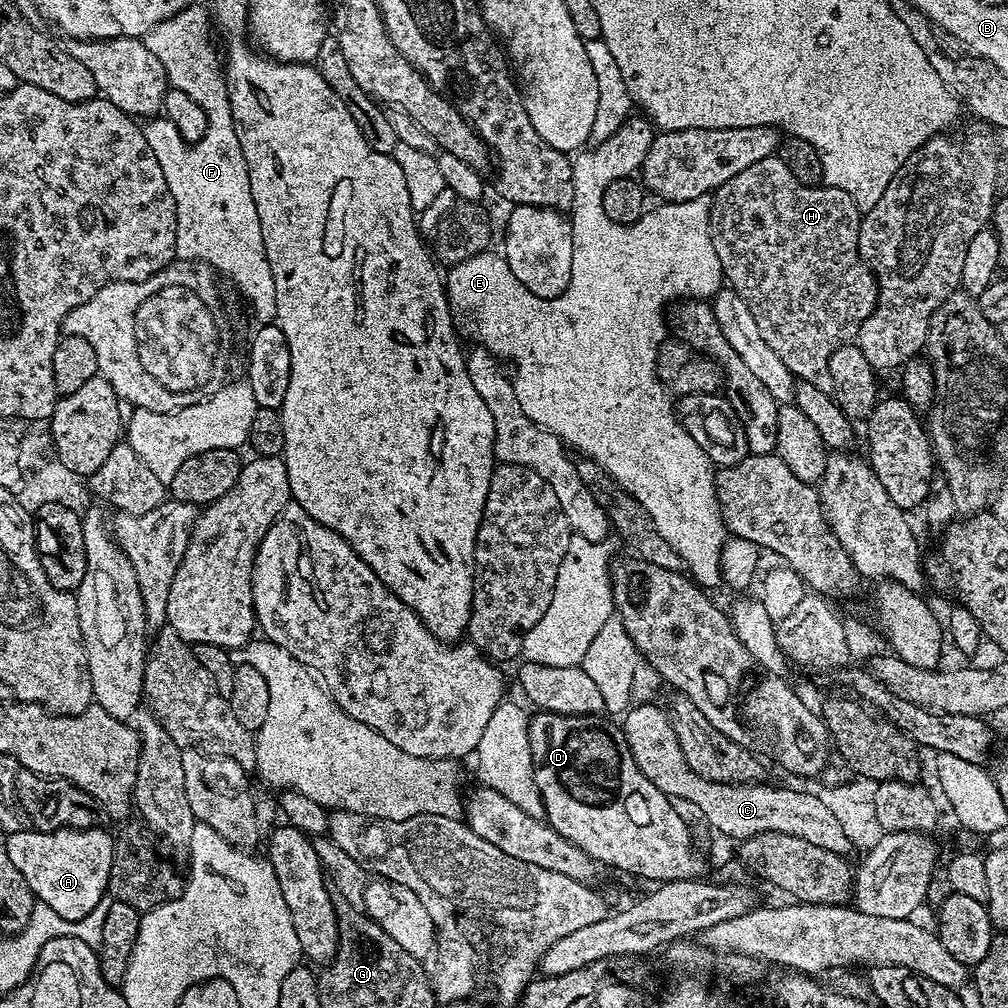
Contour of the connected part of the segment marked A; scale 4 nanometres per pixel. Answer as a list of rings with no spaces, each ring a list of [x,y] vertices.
[[[104,826],[95,828],[59,828],[57,832],[38,832],[21,830],[7,833],[6,851],[15,869],[19,870],[30,886],[33,896],[41,905],[50,906],[53,917],[61,916],[64,922],[86,918],[89,908],[105,899],[110,878],[110,866],[116,845],[113,833]]]

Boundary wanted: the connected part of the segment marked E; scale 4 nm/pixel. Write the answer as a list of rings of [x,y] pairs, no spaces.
[[[633,114],[628,117],[626,123],[618,126],[618,130],[614,130],[614,134],[610,134],[610,138],[606,138],[606,142],[575,153],[572,160],[574,202],[570,209],[570,223],[573,236],[572,272],[570,282],[568,282],[566,290],[560,296],[554,299],[544,299],[536,296],[515,277],[503,255],[488,252],[489,250],[471,253],[461,263],[453,265],[445,275],[445,288],[448,294],[448,302],[452,305],[453,311],[468,314],[474,322],[476,334],[479,338],[477,341],[497,359],[513,360],[516,363],[516,372],[514,371],[512,376],[513,384],[518,397],[518,406],[522,406],[526,418],[530,418],[535,424],[546,429],[546,431],[554,433],[558,439],[564,441],[569,449],[575,450],[577,448],[583,457],[593,460],[621,488],[626,489],[640,503],[642,510],[646,510],[646,514],[650,514],[654,526],[658,526],[658,534],[662,534],[662,538],[666,538],[666,542],[670,542],[670,546],[674,546],[674,550],[678,550],[678,554],[684,560],[684,567],[690,573],[691,579],[695,580],[701,588],[713,590],[712,588],[721,587],[722,584],[720,559],[722,558],[722,550],[724,549],[726,539],[724,519],[720,513],[720,503],[716,497],[716,472],[714,471],[711,458],[704,453],[702,446],[698,446],[698,442],[694,442],[694,438],[690,438],[690,434],[686,434],[683,424],[678,419],[678,412],[674,407],[673,397],[663,381],[660,380],[657,372],[660,348],[666,339],[666,333],[664,333],[664,328],[666,332],[666,309],[677,298],[708,298],[718,288],[715,278],[712,277],[712,268],[714,272],[714,266],[719,265],[720,259],[714,250],[714,242],[710,238],[710,230],[708,229],[712,206],[708,196],[699,196],[681,204],[664,202],[659,205],[661,208],[657,212],[645,211],[641,219],[634,224],[615,224],[614,221],[611,221],[606,216],[603,206],[603,192],[606,188],[616,179],[631,177],[635,173],[635,168],[637,171],[638,166],[643,165],[646,158],[646,150],[653,135],[653,125],[643,115]]]

